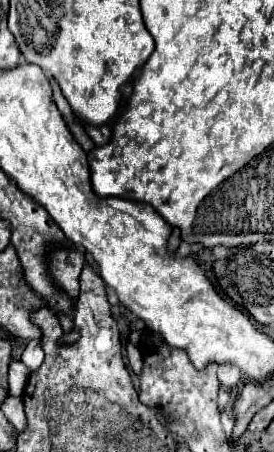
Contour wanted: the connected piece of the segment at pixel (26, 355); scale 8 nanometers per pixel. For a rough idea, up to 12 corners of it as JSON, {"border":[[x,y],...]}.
{"border":[[40,339],[22,351],[22,363],[30,371],[42,365]]}

